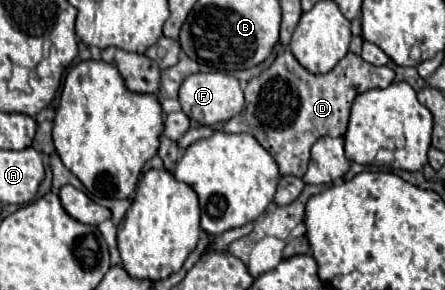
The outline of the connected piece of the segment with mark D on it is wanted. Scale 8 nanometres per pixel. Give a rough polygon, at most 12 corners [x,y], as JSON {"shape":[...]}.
{"shape":[[291,50],[245,88],[225,132],[251,134],[303,176],[313,142],[343,136],[389,66],[349,52],[311,74]]}

